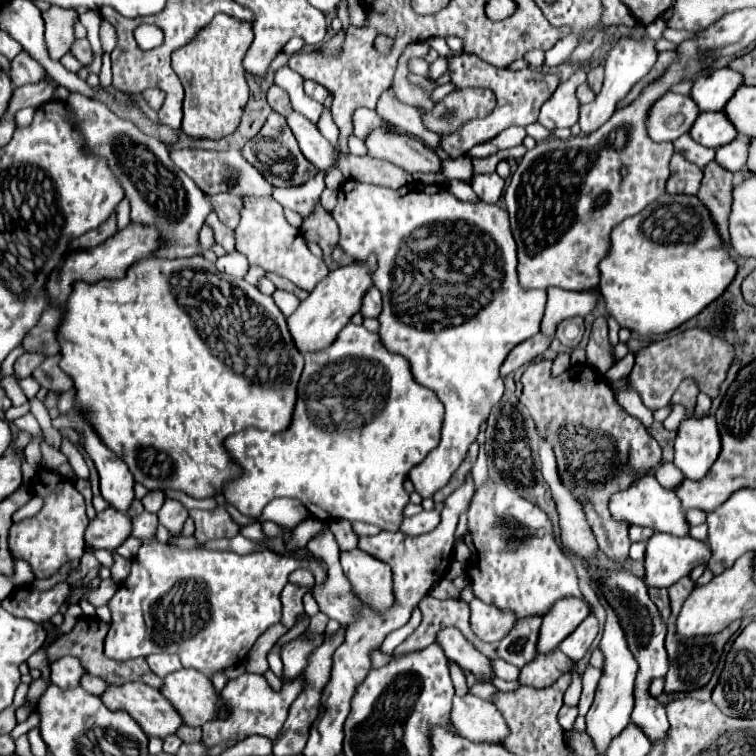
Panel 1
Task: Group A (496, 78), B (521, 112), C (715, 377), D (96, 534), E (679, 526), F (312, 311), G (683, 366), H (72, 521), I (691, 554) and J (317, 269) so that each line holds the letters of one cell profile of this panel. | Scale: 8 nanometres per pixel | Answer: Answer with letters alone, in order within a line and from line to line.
A B
C G
D
E
F
H
I
J

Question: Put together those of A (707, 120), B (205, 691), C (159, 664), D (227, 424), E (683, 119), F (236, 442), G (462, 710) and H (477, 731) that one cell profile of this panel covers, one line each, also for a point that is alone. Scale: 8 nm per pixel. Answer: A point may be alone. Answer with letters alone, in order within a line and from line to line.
A
B
C
D
E
F
G H

